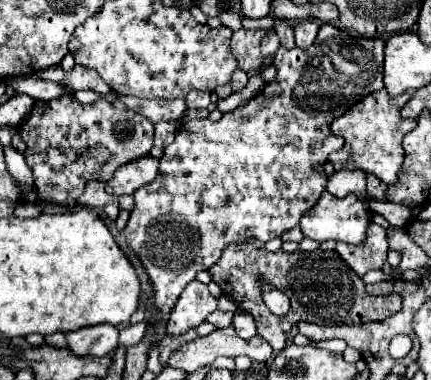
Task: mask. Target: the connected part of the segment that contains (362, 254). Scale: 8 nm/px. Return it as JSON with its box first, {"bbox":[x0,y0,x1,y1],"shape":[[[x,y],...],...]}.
{"bbox":[336,223,388,277],"shape":[[[370,223],[368,235],[364,243],[360,245],[348,245],[348,243],[336,243],[336,253],[362,277],[372,269],[382,269],[386,263],[388,243],[386,243],[386,231],[384,227]]]}

